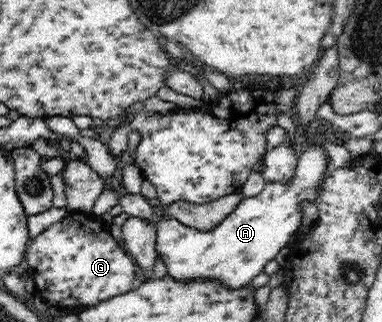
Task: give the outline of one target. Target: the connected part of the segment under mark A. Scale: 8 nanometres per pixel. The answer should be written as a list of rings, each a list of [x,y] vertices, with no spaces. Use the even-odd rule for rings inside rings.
[[[313,144],[305,148],[297,161],[289,183],[265,183],[262,191],[244,198],[235,211],[213,229],[199,231],[169,217],[156,223],[156,252],[165,263],[167,273],[177,281],[212,279],[224,287],[241,289],[253,281],[301,225],[300,203],[314,199],[322,190],[325,174],[333,166],[324,146]]]

